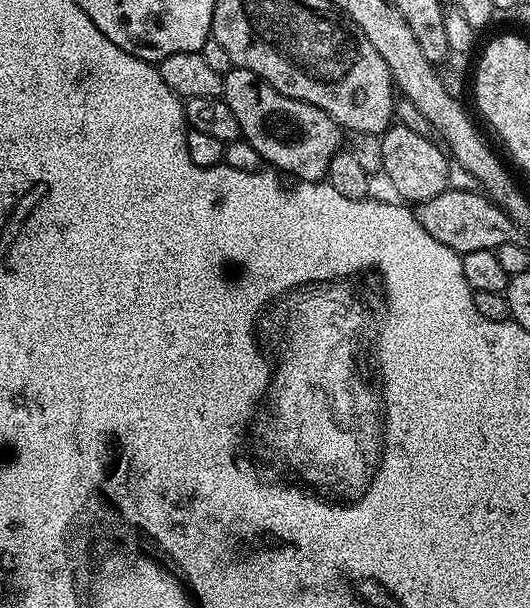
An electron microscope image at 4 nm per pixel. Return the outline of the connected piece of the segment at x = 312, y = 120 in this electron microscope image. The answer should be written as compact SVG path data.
M236 67L224 74L223 100L227 103L227 107L231 107L231 112L235 114L235 123L239 123L241 137L247 143L251 143L251 147L255 147L255 151L259 151L262 162L266 166L274 165L274 167L269 167L290 173L291 176L297 177L293 179L298 182L315 181L321 183L328 178L331 159L343 149L343 145L341 145L343 130L339 123L335 123L335 119L331 119L331 115L327 115L327 111L319 111L319 107L315 107L311 103L291 99L287 95L275 91L275 87L271 87L263 79L259 79L259 75Z

